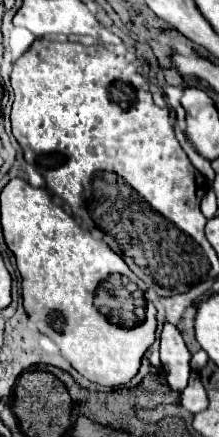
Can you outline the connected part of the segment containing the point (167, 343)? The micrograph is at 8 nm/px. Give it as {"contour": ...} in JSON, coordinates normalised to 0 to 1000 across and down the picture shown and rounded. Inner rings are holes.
{"contour":[[[753,739],[735,757],[735,831],[763,849],[763,872],[799,895],[836,895],[854,886],[872,858],[872,808],[845,794],[845,780],[799,744]]]}

